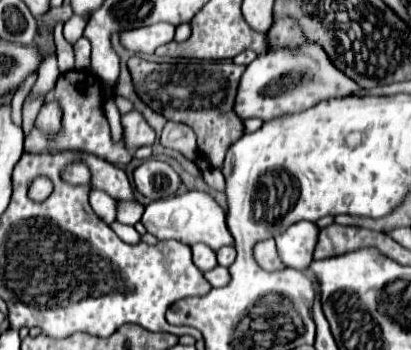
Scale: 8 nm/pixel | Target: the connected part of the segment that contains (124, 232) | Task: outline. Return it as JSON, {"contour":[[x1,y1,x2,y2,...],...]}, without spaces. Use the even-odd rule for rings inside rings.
{"contour":[[114,221,114,223,110,223,110,229,112,229,124,243,140,243,138,231,136,231,134,227,130,227,130,225,122,225,122,223]]}

